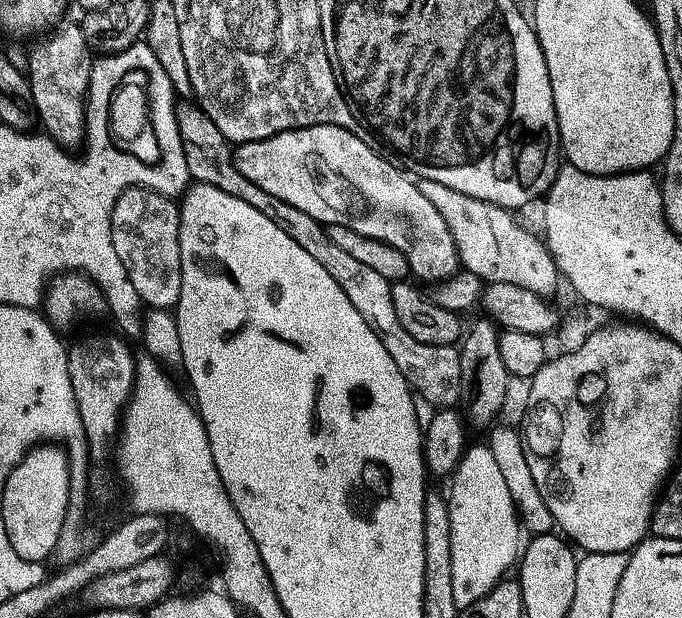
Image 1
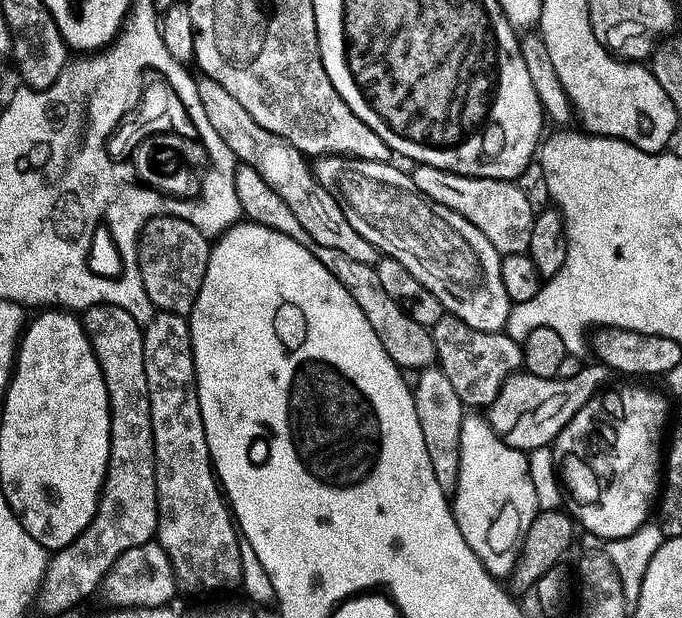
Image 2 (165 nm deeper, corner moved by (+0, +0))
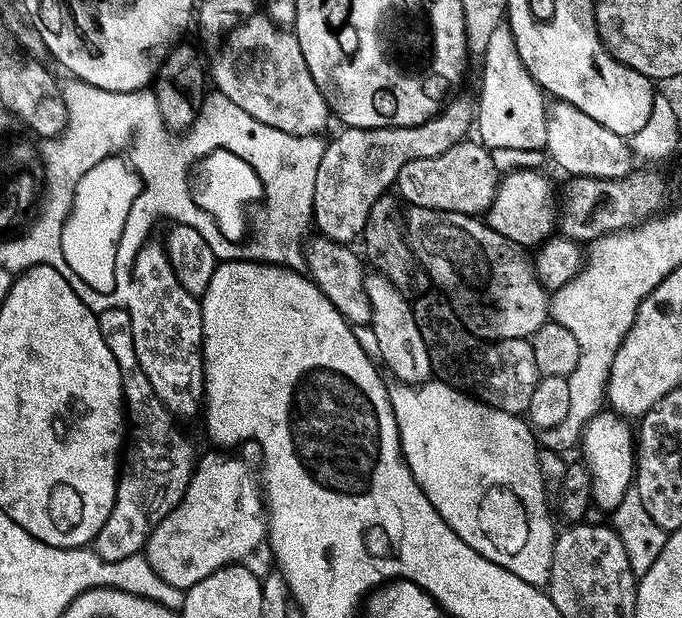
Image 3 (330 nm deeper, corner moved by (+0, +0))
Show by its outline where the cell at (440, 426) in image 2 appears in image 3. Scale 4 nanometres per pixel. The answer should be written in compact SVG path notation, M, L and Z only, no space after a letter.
M372 274L364 281L366 294L372 303L372 333L378 338L379 359L384 360L383 367L393 372L401 384L423 386L433 379L434 373L430 362L430 352L422 339L422 330L418 330L416 310L413 301L402 295L382 275Z

